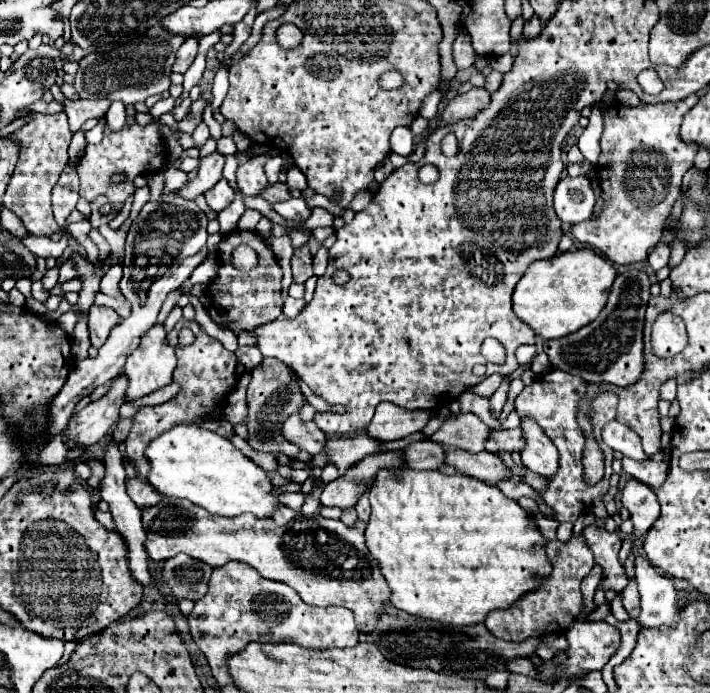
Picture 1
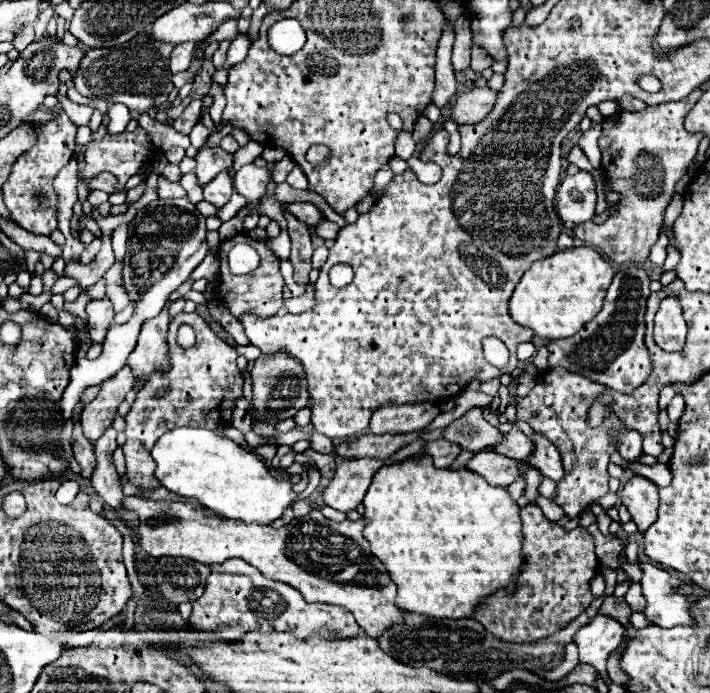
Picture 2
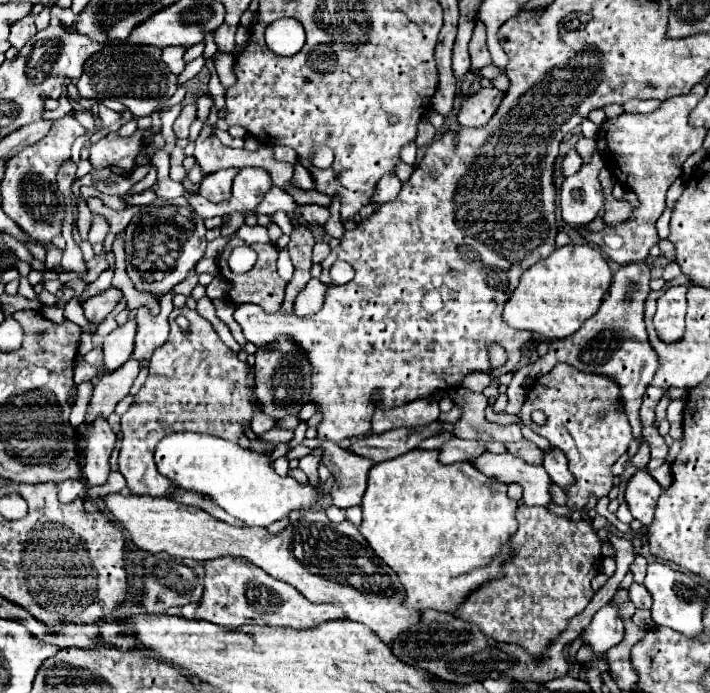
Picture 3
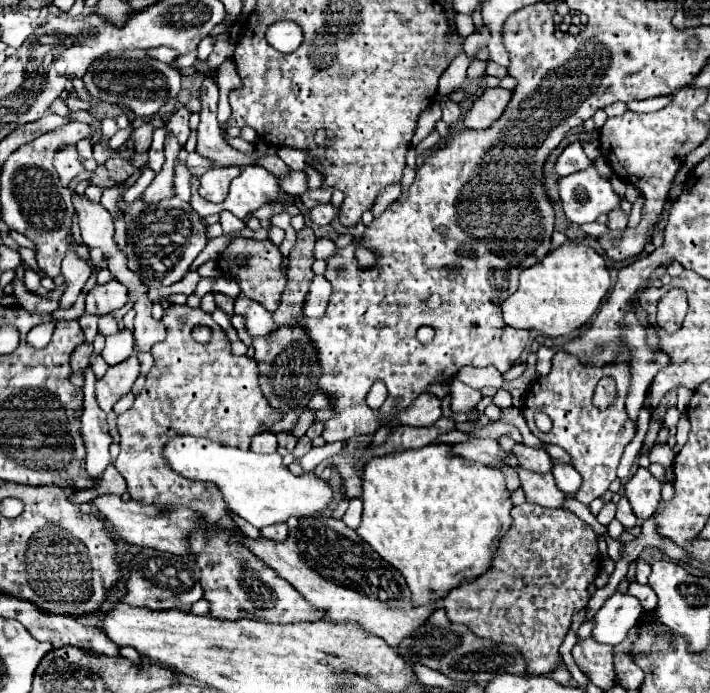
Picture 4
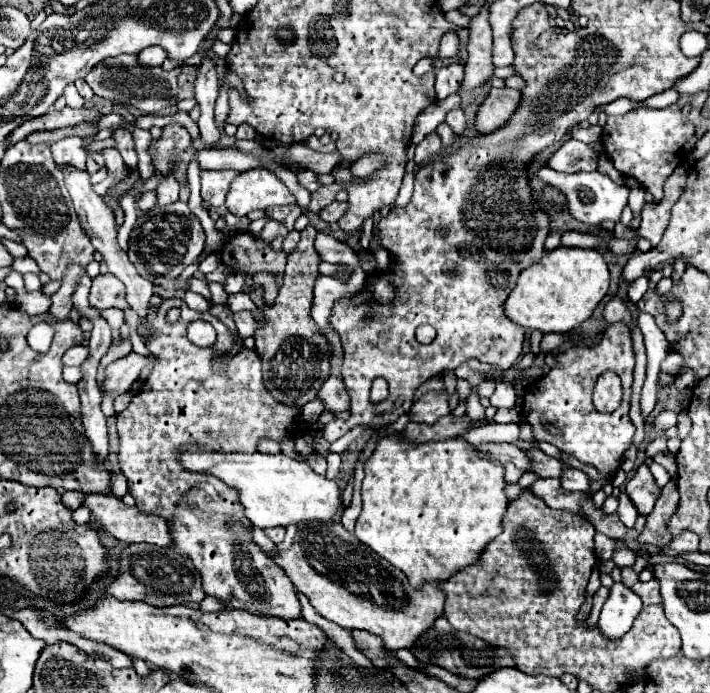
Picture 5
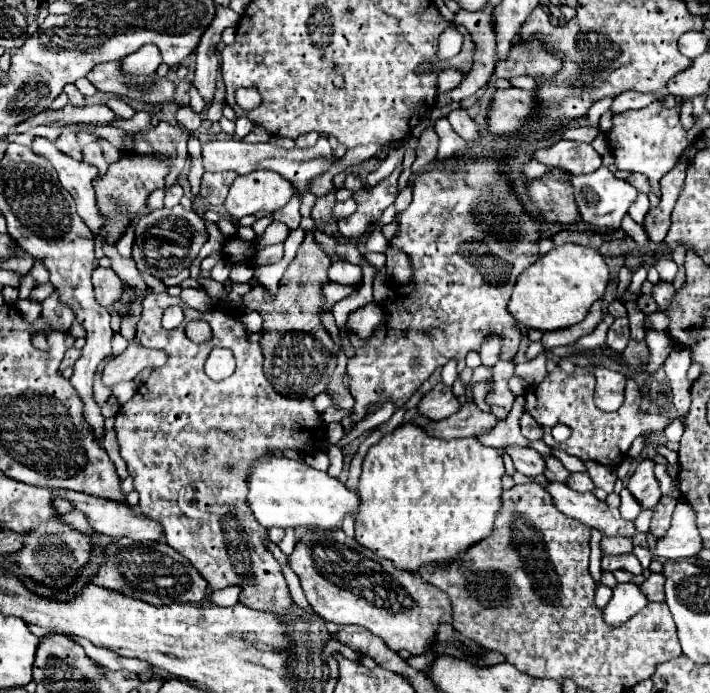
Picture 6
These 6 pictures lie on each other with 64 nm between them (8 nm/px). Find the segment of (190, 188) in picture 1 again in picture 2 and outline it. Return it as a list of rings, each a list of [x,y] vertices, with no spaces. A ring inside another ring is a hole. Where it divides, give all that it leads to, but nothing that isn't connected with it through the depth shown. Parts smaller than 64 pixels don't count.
[[[208,142],[196,154],[198,162],[198,184],[210,182],[218,172],[230,168],[234,164],[234,154],[222,150],[220,146],[208,146]]]

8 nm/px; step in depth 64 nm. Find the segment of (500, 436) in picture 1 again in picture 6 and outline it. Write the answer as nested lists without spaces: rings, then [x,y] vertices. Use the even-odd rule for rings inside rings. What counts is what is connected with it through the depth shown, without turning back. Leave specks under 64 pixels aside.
[[[548,456],[546,458],[546,472],[544,472],[544,476],[550,480],[550,482],[568,482],[568,470],[564,468],[564,464],[558,460],[558,458],[554,458],[554,456]]]

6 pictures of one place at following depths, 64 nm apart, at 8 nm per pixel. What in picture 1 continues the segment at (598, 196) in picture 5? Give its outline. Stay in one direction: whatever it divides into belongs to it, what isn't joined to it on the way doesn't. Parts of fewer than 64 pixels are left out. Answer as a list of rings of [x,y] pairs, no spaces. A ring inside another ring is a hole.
[[[588,176],[562,178],[554,190],[554,210],[562,222],[578,224],[592,216],[596,196]]]

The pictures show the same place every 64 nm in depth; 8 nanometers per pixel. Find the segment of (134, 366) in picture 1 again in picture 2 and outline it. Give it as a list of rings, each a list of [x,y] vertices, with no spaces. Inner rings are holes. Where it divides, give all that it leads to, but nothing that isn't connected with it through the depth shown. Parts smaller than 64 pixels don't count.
[[[167,300],[161,313],[146,320],[142,324],[140,336],[138,336],[138,344],[134,348],[134,352],[128,358],[128,364],[134,368],[134,376],[138,378],[148,378],[154,370],[166,370],[168,368],[168,344],[166,344],[166,336],[168,336],[169,328],[169,302]]]

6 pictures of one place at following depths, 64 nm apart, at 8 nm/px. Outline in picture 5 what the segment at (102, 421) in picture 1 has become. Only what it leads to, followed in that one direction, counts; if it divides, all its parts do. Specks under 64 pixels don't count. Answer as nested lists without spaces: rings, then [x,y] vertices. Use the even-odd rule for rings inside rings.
[[[130,352],[128,356],[122,356],[120,360],[114,360],[112,364],[106,366],[106,376],[104,376],[104,388],[110,392],[110,396],[104,396],[102,400],[102,412],[106,416],[114,416],[114,398],[122,392],[126,392],[140,376],[140,370],[146,364],[156,364],[156,356],[142,356],[136,352]]]

